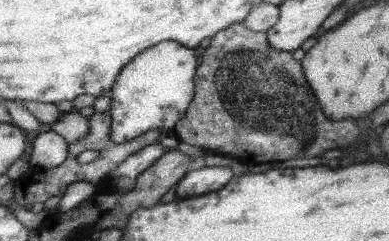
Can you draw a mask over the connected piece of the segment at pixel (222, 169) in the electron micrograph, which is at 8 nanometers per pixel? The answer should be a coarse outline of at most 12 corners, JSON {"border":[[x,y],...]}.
{"border":[[202,165],[175,186],[175,199],[218,191],[232,176],[228,166]]}

